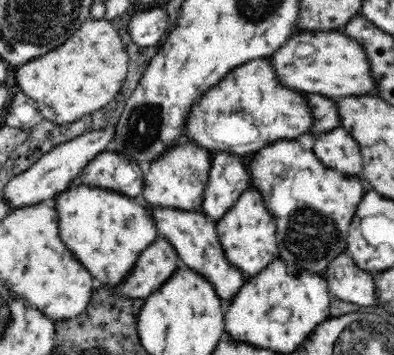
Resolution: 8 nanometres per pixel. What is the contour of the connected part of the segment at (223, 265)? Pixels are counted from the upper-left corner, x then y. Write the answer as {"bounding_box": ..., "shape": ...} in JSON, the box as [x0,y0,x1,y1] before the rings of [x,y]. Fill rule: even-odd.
{"bounding_box":[150,207,248,306],"shape":[[[151,207],[150,214],[154,218],[158,237],[166,238],[174,247],[181,265],[194,270],[208,280],[216,290],[224,306],[228,306],[236,295],[241,291],[242,285],[246,283],[248,276],[238,268],[233,267],[224,254],[217,231],[217,220],[204,215],[201,211],[172,209],[170,207]]]}

